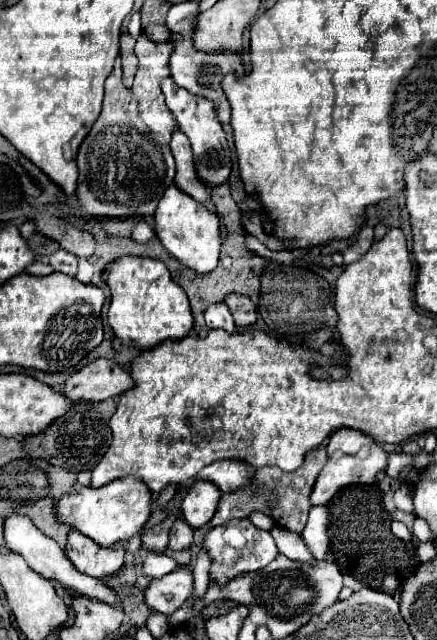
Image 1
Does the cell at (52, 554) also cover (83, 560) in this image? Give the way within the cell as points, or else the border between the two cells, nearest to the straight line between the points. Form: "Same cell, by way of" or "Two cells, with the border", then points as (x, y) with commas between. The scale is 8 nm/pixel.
Two cells, with the border (64, 548), (67, 559), (77, 568), (77, 571), (91, 577), (105, 579)

